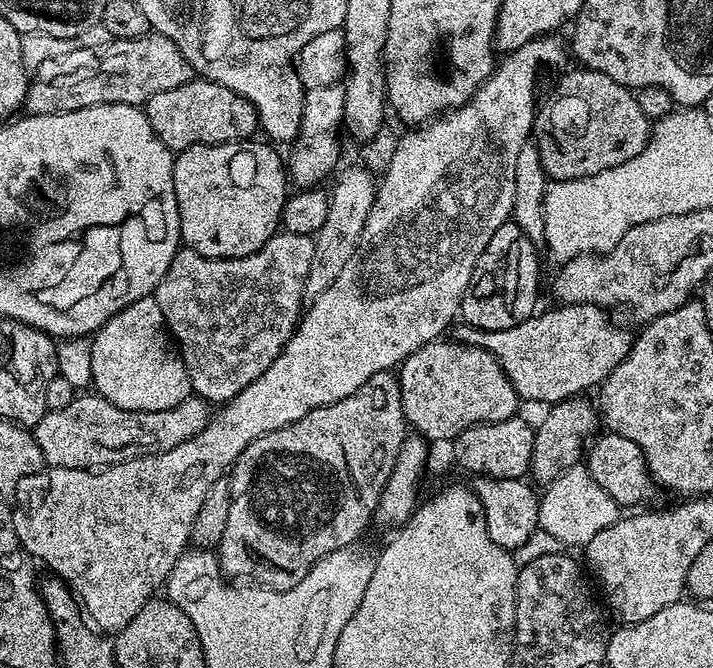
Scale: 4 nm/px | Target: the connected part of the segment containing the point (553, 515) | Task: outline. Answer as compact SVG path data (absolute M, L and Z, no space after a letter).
M583 463L575 464L570 470L566 470L566 474L547 485L540 496L539 531L551 534L566 546L588 545L594 534L606 530L606 526L621 519L621 516L621 509L614 502L614 498L610 498L610 494L606 494L606 490L602 490L598 482L594 482L590 470Z

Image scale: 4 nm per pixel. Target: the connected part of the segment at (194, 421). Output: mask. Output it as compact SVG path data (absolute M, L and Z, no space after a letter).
M98 394L77 395L62 410L49 410L37 422L34 435L44 455L45 465L53 468L99 470L121 460L165 452L194 438L210 421L208 401L193 394L170 410L135 412L122 410Z

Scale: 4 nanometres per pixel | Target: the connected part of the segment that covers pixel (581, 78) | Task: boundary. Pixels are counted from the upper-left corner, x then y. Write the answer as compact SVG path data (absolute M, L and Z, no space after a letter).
M576 66L556 84L556 89L548 96L548 101L539 105L534 125L534 143L542 158L544 174L549 181L581 180L590 174L598 174L602 170L610 170L630 158L634 154L642 154L648 145L650 121L636 101L636 93L631 88L614 82L601 72L595 72L583 66Z

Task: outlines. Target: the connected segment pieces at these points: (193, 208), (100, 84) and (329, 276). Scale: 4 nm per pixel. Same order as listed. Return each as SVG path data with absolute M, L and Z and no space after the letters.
M236 140L233 144L195 144L175 157L172 165L174 194L178 202L180 238L198 254L215 260L242 258L254 254L281 227L280 215L290 195L290 177L285 161L268 142Z
M147 34L133 40L113 39L104 47L95 49L91 56L88 68L80 64L73 72L64 68L53 76L53 61L42 62L42 66L35 69L31 77L23 111L29 116L41 116L103 104L144 106L154 94L162 94L162 90L174 90L174 86L182 86L194 78L192 67L182 50L178 50L178 46L174 46L174 42L165 36Z
M343 168L335 173L331 181L326 226L322 226L314 237L314 258L310 261L310 274L304 279L304 295L308 298L322 294L334 278L342 274L342 266L346 266L356 252L366 218L370 218L370 206L374 206L377 177L372 177L364 168Z

